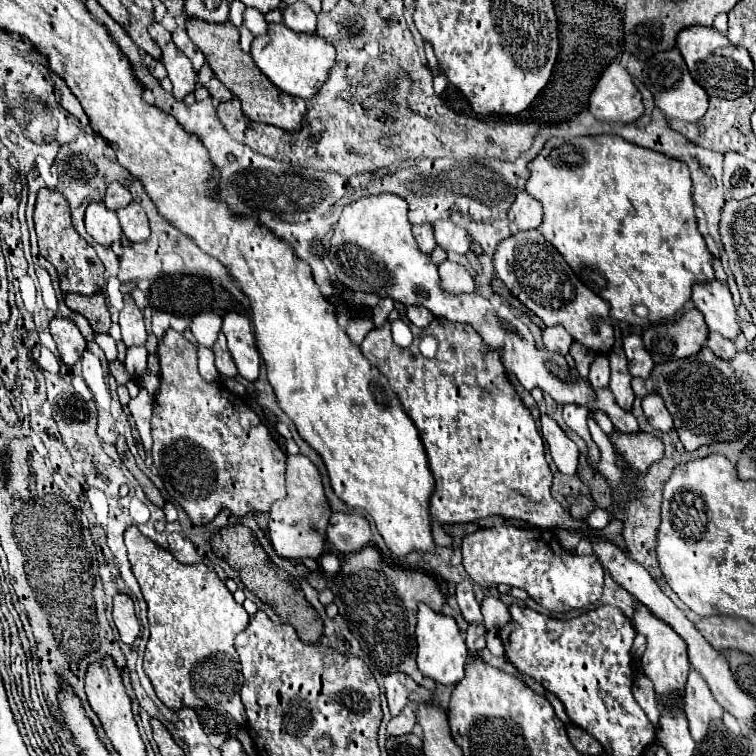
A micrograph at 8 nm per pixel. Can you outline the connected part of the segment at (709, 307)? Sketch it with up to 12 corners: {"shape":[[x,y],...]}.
{"shape":[[697,282],[693,304],[709,330],[735,340],[737,312],[727,284]]}

